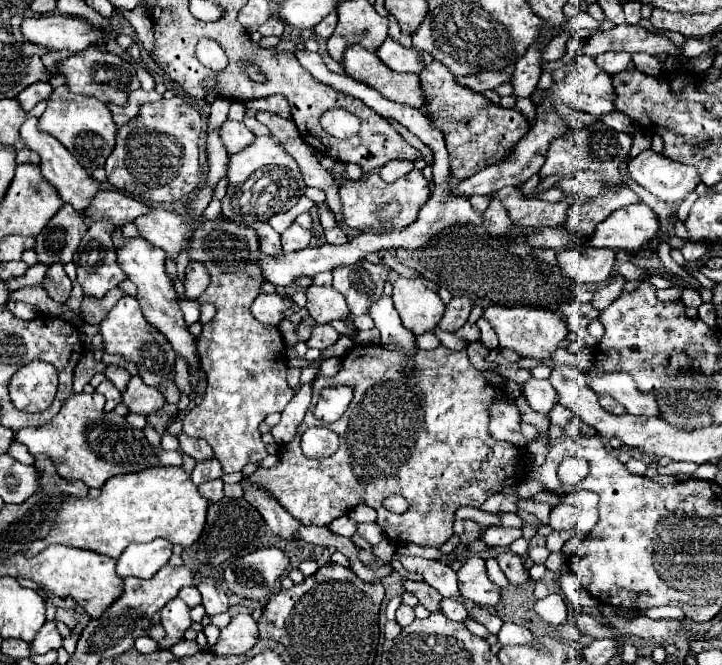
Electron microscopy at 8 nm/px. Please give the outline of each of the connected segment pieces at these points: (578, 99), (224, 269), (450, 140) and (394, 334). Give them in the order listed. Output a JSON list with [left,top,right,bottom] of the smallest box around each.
[[551,54,615,116],[183,222,293,472],[419,60,529,180],[369,296,417,352]]

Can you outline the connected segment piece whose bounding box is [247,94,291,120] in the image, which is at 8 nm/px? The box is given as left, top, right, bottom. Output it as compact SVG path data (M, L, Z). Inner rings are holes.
M267 96L267 98L259 98L259 100L249 100L247 102L247 108L255 108L255 110L265 110L265 112L273 112L281 118L287 118L291 120L291 110L289 110L289 104L285 100L285 96Z

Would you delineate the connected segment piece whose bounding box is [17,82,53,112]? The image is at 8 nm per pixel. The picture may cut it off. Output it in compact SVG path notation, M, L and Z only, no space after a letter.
M35 82L35 84L31 84L29 88L25 88L23 92L19 92L17 102L21 104L21 108L23 108L25 112L29 112L37 102L47 100L51 92L53 92L53 88L49 86L49 82Z

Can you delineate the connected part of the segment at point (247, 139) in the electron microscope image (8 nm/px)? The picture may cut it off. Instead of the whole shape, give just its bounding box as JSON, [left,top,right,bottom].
[221,120,255,156]

